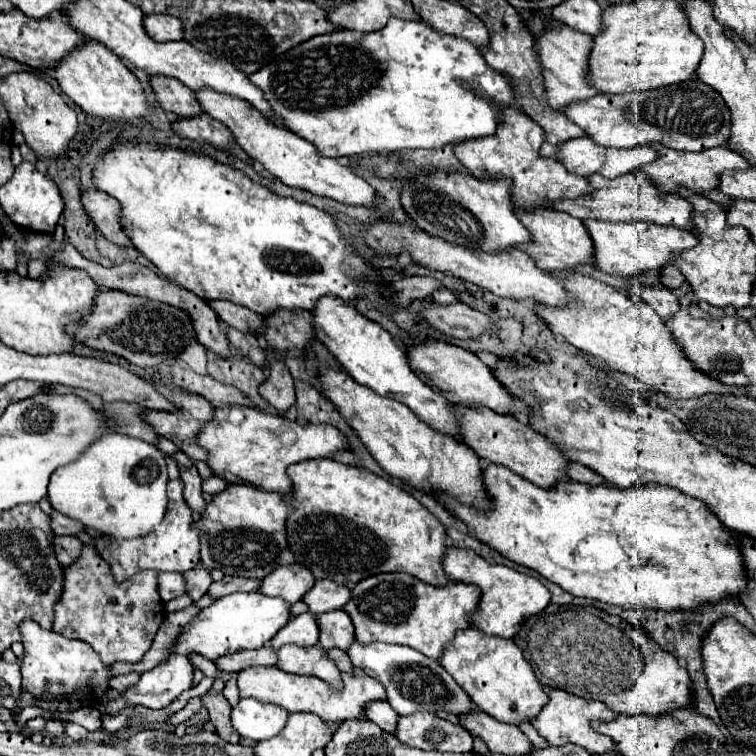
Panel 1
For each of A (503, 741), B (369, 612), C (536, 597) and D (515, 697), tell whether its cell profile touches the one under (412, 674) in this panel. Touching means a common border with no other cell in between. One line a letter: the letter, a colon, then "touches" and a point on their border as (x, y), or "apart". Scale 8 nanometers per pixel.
A: touches (468, 712)
B: touches (398, 644)
C: apart
D: touches (458, 684)

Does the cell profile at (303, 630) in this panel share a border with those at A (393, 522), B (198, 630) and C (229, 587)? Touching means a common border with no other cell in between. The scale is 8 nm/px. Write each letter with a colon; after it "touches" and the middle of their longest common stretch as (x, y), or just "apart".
A: apart
B: touches (279, 629)
C: apart

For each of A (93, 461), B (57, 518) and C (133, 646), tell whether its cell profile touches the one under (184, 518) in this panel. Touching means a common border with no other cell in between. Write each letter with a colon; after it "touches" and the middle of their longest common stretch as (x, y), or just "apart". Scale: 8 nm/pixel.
A: touches (158, 524)
B: apart
C: touches (130, 576)

